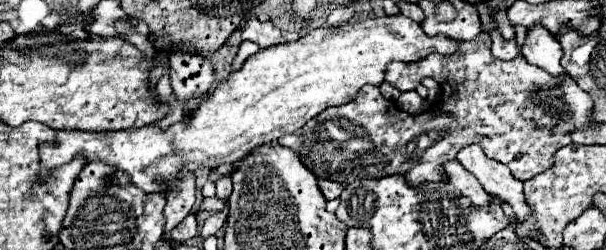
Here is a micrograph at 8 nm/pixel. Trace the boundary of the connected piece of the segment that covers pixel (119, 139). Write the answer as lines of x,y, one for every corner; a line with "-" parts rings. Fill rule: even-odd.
385,16
385,18
373,18
365,22
355,24
343,24
337,28
317,28
309,32
307,36
285,42
277,46
269,46
259,50
257,54
249,56
239,70
229,72
229,76
221,82
217,82
215,90
209,90
197,104
195,110
189,112
181,122
171,124
167,130
159,128
155,122
143,128
135,130
115,130
115,132
83,132
83,130
57,130
55,140
39,146
39,158
41,158
41,170
39,180
45,182
51,174
51,170
71,162
77,154
81,154
87,162
103,162
113,166
113,170
121,170
131,178
131,184
141,188
143,192
159,192
163,196
169,196
173,186
179,182
179,174
189,168
189,172
197,172
199,168
217,168
221,164
233,164
243,160
247,154
251,154
255,148
263,144
277,142
283,134
293,134
301,126
305,126
307,120
315,118
321,110
329,106
339,106
355,98
357,90
363,84
375,84
379,86
383,82
383,74
387,70
387,64
393,60
401,62
415,62
425,58
431,52
439,54
451,54
455,52
457,42
449,38
431,38
427,36
421,26
405,16

